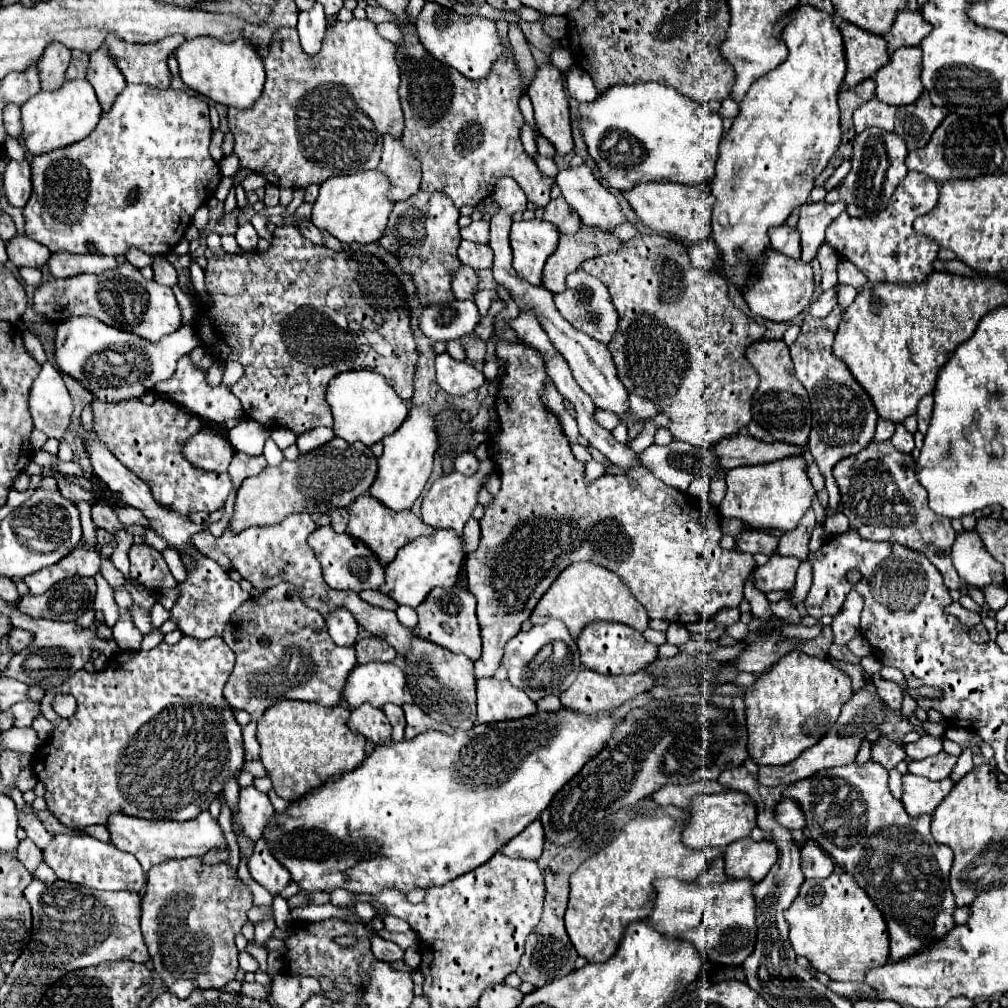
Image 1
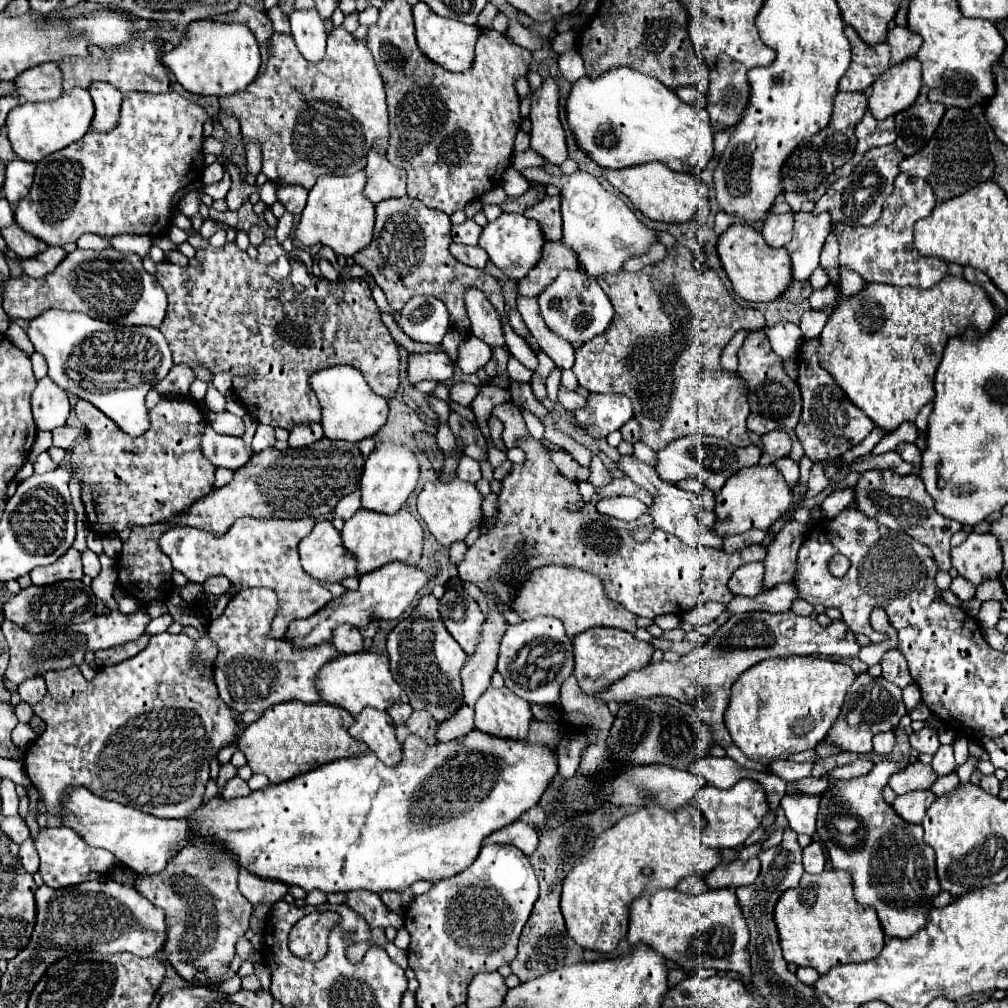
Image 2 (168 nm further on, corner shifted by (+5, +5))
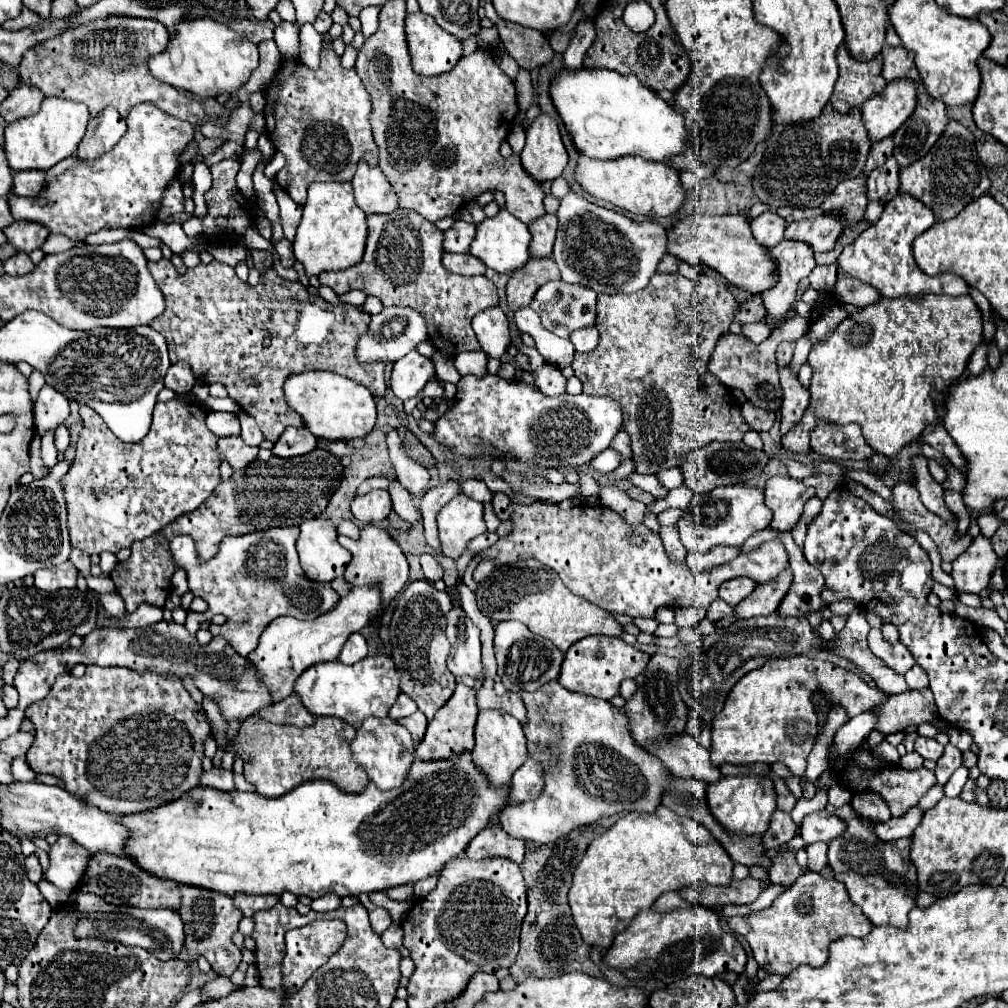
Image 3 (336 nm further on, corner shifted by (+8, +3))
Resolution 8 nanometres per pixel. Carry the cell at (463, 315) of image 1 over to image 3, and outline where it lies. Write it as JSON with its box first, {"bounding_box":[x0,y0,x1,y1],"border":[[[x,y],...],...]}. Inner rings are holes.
{"bounding_box":[355,307,429,365],"border":[[[383,307],[381,313],[371,315],[367,333],[363,333],[361,339],[357,341],[355,357],[363,365],[395,363],[397,359],[401,359],[403,355],[413,351],[417,343],[427,341],[427,339],[429,339],[429,331],[427,331],[427,323],[421,313],[417,313],[415,309],[409,309],[409,307]]]}

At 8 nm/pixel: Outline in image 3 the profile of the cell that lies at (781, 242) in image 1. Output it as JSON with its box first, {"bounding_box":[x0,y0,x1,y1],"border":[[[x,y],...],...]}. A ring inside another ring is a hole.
{"bounding_box":[751,211,787,247],"border":[[[765,211],[763,215],[751,219],[751,231],[753,237],[763,247],[775,247],[779,241],[783,241],[783,231],[787,223],[783,217],[779,217],[775,211]]]}

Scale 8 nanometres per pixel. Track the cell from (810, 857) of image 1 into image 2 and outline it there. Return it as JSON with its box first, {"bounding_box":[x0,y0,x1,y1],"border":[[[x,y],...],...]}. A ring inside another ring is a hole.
{"bounding_box":[802,841,826,873],"border":[[[812,841],[802,851],[804,851],[804,869],[806,869],[806,873],[822,873],[824,865],[826,865],[822,845],[818,841]]]}

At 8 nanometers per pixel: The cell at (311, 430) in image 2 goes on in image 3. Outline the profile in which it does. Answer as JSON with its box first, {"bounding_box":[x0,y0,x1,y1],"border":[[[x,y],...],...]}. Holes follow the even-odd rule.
{"bounding_box":[273,427,317,457],"border":[[[289,427],[283,431],[279,441],[273,447],[273,455],[277,457],[299,457],[317,447],[317,437],[307,427]]]}

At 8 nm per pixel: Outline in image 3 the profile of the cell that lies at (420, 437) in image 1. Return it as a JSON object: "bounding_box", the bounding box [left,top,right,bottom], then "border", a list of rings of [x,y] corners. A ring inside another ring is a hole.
{"bounding_box":[351,491,391,525],"border":[[[371,491],[367,495],[357,495],[351,501],[351,513],[363,525],[387,519],[389,511],[391,511],[391,497],[387,491]]]}

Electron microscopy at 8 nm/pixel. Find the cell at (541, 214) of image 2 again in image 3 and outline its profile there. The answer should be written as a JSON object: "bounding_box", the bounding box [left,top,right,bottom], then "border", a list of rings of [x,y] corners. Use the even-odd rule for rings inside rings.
{"bounding_box":[529,215,557,259],"border":[[[543,215],[537,221],[529,225],[529,231],[533,235],[531,245],[529,245],[529,255],[533,259],[545,259],[551,257],[553,251],[553,241],[557,233],[557,217],[555,215]]]}

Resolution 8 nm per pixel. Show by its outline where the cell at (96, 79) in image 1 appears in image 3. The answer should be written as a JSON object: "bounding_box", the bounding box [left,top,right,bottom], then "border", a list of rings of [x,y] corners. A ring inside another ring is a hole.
{"bounding_box":[77,107,127,161],"border":[[[107,107],[101,115],[89,121],[87,133],[79,143],[77,157],[85,161],[99,159],[103,153],[115,147],[115,143],[123,137],[125,131],[127,131],[127,125],[121,119],[121,115],[113,107]]]}

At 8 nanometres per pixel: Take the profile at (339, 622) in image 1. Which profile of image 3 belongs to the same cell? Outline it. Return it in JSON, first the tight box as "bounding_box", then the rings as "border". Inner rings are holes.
{"bounding_box":[339,633,367,665],"border":[[[355,633],[343,645],[343,649],[339,653],[339,661],[345,665],[353,665],[353,663],[361,661],[365,655],[367,655],[367,641],[361,633]]]}

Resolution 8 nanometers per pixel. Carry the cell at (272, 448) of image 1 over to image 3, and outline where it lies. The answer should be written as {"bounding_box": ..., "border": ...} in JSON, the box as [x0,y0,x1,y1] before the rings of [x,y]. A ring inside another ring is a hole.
{"bounding_box":[239,411,263,445],"border":[[[241,411],[239,421],[241,421],[241,437],[243,437],[243,441],[249,443],[249,445],[259,445],[263,441],[263,433],[259,431],[255,419],[249,413]]]}

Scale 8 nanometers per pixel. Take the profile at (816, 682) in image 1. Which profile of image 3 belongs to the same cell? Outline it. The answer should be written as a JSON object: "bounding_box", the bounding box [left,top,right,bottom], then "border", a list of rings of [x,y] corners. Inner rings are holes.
{"bounding_box":[711,657,889,777],"border":[[[787,657],[787,659],[771,659],[763,667],[751,671],[729,691],[729,697],[725,701],[725,707],[721,713],[713,719],[713,731],[711,731],[711,763],[715,767],[721,767],[725,763],[729,765],[751,765],[751,763],[769,763],[781,761],[789,767],[789,771],[795,777],[801,777],[807,767],[807,755],[813,749],[813,741],[817,735],[817,711],[811,705],[811,693],[815,689],[821,689],[833,699],[833,705],[841,705],[849,715],[859,715],[865,711],[871,711],[873,707],[879,707],[889,695],[883,693],[879,687],[869,687],[859,675],[835,667],[829,661],[809,659],[809,657]]]}

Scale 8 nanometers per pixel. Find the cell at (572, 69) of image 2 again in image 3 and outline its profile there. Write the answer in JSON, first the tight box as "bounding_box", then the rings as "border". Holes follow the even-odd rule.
{"bounding_box":[563,21,595,69],"border":[[[579,21],[575,27],[575,35],[571,37],[569,47],[563,53],[563,63],[567,69],[579,69],[583,63],[583,57],[587,53],[587,49],[591,47],[595,39],[595,23],[593,21]]]}

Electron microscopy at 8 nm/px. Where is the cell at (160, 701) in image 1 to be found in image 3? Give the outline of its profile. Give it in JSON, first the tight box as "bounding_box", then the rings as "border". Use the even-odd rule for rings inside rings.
{"bounding_box":[25,665,211,815],"border":[[[89,665],[83,677],[73,677],[71,673],[61,675],[55,685],[51,687],[49,695],[37,703],[31,703],[25,709],[25,717],[35,725],[35,741],[31,745],[31,749],[27,751],[27,763],[35,773],[49,773],[55,775],[59,779],[63,779],[67,791],[71,795],[77,795],[77,799],[85,799],[85,803],[93,803],[97,809],[101,811],[109,811],[109,813],[121,813],[121,815],[131,815],[133,811],[147,811],[153,807],[159,807],[163,803],[169,803],[173,799],[179,799],[183,793],[187,793],[189,789],[199,785],[199,775],[201,775],[201,757],[203,757],[203,741],[205,737],[211,733],[211,725],[205,717],[205,713],[201,713],[195,705],[195,701],[191,699],[191,695],[185,691],[183,683],[179,683],[173,677],[163,677],[157,673],[135,673],[123,667],[97,667],[97,665]]]}

